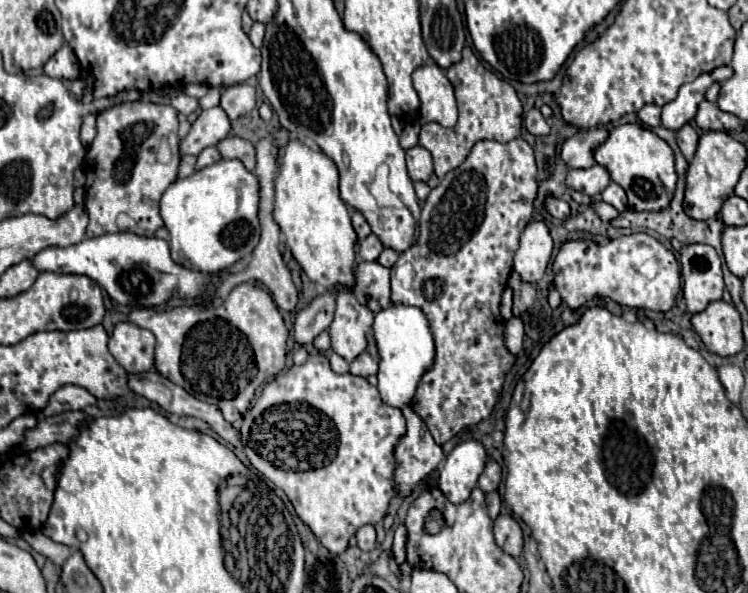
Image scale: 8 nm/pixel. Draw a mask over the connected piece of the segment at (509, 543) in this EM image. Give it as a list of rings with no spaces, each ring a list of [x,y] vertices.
[[[500,514],[494,520],[494,536],[498,546],[512,556],[520,556],[522,552],[522,528],[510,514]]]

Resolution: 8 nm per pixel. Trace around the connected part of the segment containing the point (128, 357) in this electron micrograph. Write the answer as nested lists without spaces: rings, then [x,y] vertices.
[[[118,322],[108,342],[110,354],[126,372],[146,372],[154,368],[154,334],[132,322]]]

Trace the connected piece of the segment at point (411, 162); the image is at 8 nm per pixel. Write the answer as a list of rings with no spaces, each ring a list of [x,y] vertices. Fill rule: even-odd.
[[[422,146],[406,150],[406,164],[408,164],[408,174],[414,182],[418,182],[418,180],[428,182],[434,172],[432,170],[432,156]]]

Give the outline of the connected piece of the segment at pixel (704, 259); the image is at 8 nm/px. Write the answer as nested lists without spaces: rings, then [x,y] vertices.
[[[686,244],[680,250],[682,266],[682,294],[688,312],[702,312],[712,300],[720,300],[724,292],[722,264],[712,246]]]

